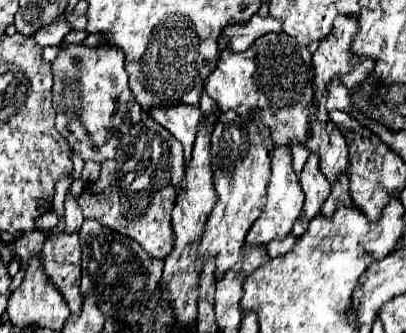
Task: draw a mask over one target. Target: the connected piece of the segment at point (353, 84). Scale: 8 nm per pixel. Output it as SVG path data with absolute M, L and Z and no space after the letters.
M337 16L335 22L333 22L333 30L327 38L323 38L319 42L319 48L317 52L313 54L313 66L315 66L315 96L323 96L327 92L327 84L335 78L335 76L341 76L343 84L347 88L361 88L365 76L371 72L371 68L375 66L373 58L361 58L361 56L355 56L351 52L351 42L353 42L353 36L355 36L355 30L357 30L357 20L353 16Z

